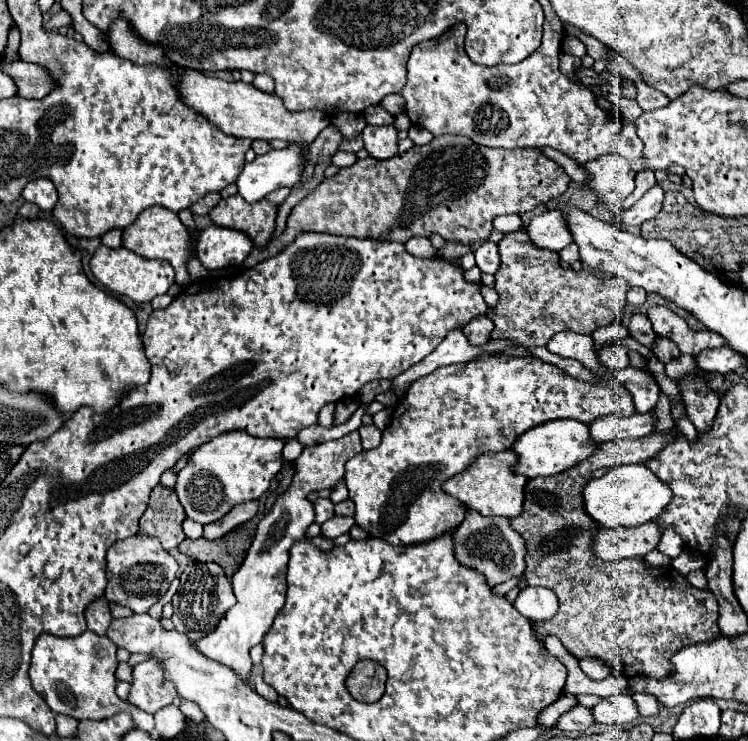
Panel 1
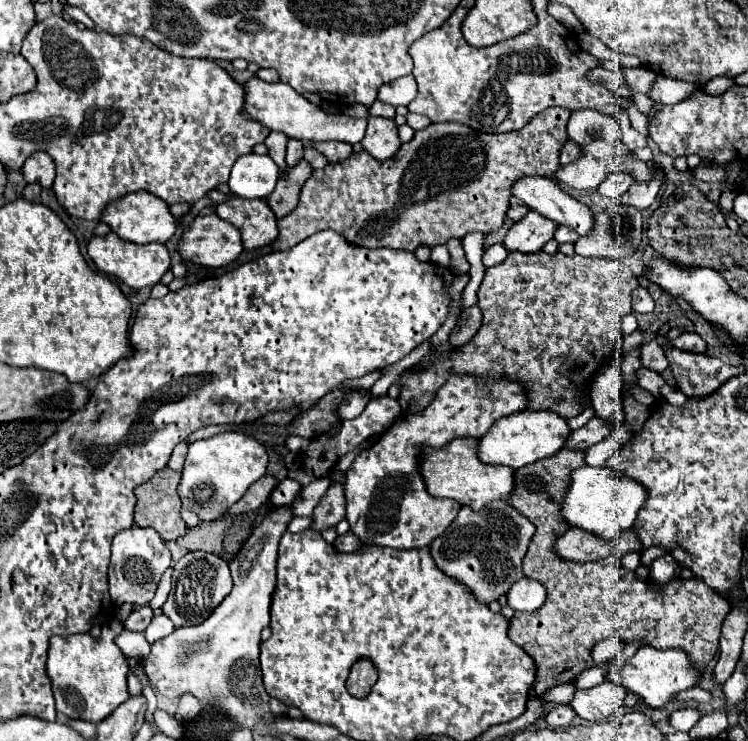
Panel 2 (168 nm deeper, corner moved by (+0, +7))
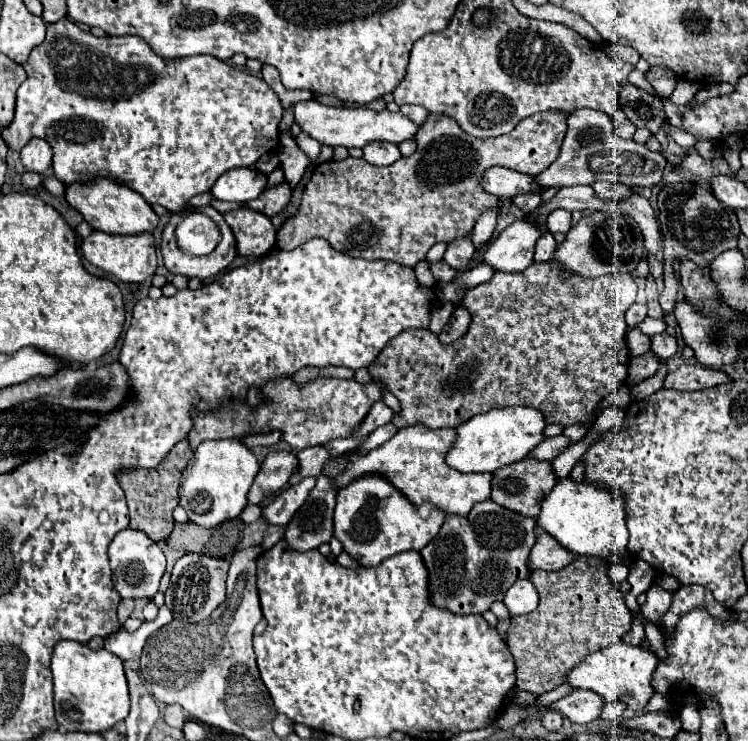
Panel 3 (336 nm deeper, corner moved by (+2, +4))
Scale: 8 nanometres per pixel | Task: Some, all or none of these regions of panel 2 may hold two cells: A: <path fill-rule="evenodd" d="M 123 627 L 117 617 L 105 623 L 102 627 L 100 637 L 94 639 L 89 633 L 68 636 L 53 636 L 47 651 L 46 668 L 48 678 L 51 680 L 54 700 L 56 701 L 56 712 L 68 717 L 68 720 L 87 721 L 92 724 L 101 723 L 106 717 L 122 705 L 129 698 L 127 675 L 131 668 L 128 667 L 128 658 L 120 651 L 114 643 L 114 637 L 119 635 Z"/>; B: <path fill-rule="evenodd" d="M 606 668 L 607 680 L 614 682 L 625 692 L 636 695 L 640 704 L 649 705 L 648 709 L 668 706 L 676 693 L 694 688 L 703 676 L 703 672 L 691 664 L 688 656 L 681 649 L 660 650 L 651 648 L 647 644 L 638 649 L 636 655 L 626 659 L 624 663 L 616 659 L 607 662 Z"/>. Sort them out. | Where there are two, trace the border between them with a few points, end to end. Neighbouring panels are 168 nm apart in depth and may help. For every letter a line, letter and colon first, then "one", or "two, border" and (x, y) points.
A: one
B: one

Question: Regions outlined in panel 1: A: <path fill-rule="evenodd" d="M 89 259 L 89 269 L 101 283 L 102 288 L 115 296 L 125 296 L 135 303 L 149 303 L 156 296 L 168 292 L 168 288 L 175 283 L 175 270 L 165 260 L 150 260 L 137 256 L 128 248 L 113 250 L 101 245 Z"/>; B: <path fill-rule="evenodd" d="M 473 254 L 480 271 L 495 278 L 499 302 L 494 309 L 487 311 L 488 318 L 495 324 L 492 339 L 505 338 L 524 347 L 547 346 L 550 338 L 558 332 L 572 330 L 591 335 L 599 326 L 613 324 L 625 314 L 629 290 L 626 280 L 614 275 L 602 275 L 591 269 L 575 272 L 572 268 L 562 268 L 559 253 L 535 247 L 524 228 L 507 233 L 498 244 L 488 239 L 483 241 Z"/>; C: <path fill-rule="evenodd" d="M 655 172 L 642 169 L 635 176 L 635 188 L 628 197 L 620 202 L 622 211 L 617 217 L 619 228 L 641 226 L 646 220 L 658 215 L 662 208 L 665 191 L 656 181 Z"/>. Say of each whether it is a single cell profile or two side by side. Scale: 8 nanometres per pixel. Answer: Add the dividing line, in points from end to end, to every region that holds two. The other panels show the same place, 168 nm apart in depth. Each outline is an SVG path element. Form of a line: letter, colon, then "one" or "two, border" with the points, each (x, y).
A: one
B: two, border (497, 244), (499, 265), (493, 275)
C: two, border (657, 183), (650, 187), (636, 203), (628, 208)

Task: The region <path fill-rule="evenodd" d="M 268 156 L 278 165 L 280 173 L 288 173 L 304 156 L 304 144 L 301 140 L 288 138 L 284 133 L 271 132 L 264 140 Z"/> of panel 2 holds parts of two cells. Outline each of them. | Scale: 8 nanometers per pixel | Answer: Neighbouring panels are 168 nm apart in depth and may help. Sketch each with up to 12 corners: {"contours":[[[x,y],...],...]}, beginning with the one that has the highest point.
{"contours":[[[271,132],[264,140],[268,156],[278,165],[286,169],[288,137]],[[289,138],[286,147],[288,173],[304,156],[301,140]]]}

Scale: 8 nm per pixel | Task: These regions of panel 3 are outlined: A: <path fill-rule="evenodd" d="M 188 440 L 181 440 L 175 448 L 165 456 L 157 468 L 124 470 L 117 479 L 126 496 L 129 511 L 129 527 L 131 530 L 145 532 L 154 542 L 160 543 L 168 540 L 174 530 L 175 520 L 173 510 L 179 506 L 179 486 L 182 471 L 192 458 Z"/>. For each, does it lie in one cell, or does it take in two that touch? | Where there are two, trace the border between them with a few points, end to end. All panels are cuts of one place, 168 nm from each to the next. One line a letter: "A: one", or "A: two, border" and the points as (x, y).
A: one

